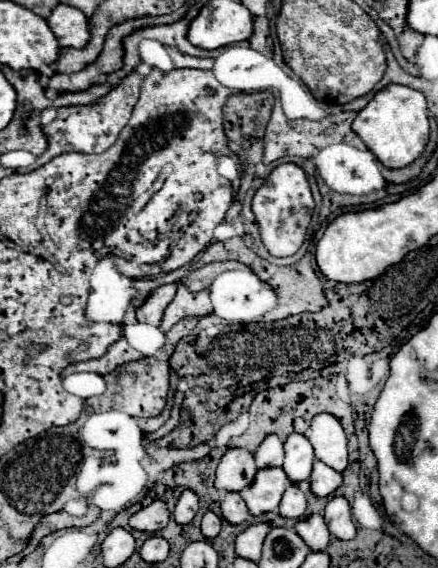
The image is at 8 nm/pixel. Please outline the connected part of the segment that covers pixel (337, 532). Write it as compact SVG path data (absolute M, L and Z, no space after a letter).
M333 497L325 507L325 521L331 535L339 539L355 537L355 523L351 519L351 505L345 497Z

